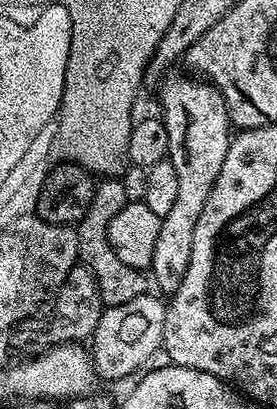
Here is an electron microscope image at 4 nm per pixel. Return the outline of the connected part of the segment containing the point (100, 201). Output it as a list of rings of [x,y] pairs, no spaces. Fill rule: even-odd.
[[[120,177],[102,178],[93,188],[91,205],[87,205],[87,213],[83,213],[83,217],[75,225],[77,232],[77,254],[83,266],[91,269],[91,273],[95,277],[95,285],[99,289],[99,297],[105,307],[127,305],[127,301],[135,301],[135,297],[144,295],[147,291],[147,287],[145,287],[145,279],[147,283],[146,272],[131,269],[131,265],[126,265],[124,261],[119,261],[119,256],[116,255],[115,249],[111,249],[111,241],[109,240],[111,217],[115,217],[115,213],[119,213],[119,209],[123,209],[130,202],[131,200],[127,197],[127,189],[123,189],[123,181]]]

